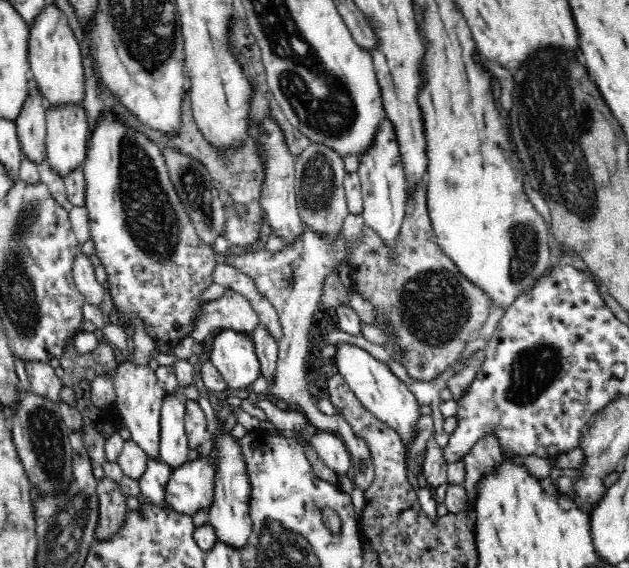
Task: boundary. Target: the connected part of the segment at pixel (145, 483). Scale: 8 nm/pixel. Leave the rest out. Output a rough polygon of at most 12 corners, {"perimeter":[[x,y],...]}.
{"perimeter":[[159,458],[147,462],[138,480],[141,496],[171,508],[165,488],[171,467]]}

